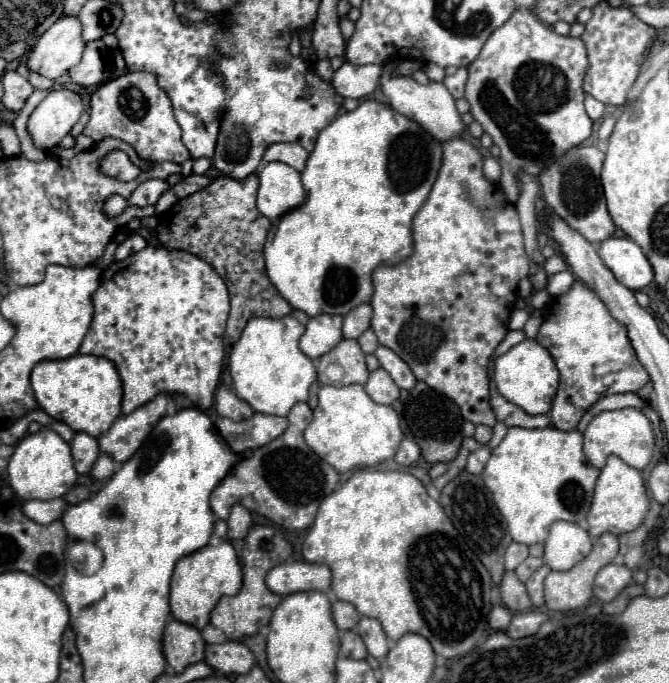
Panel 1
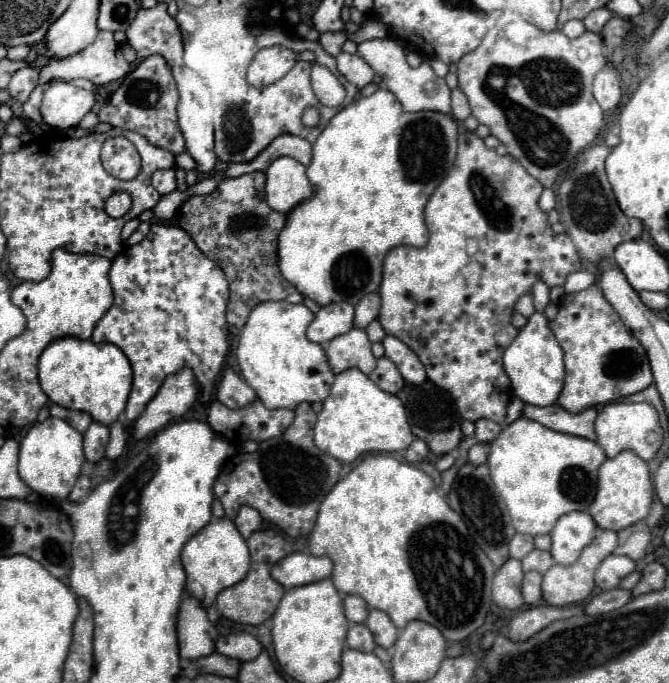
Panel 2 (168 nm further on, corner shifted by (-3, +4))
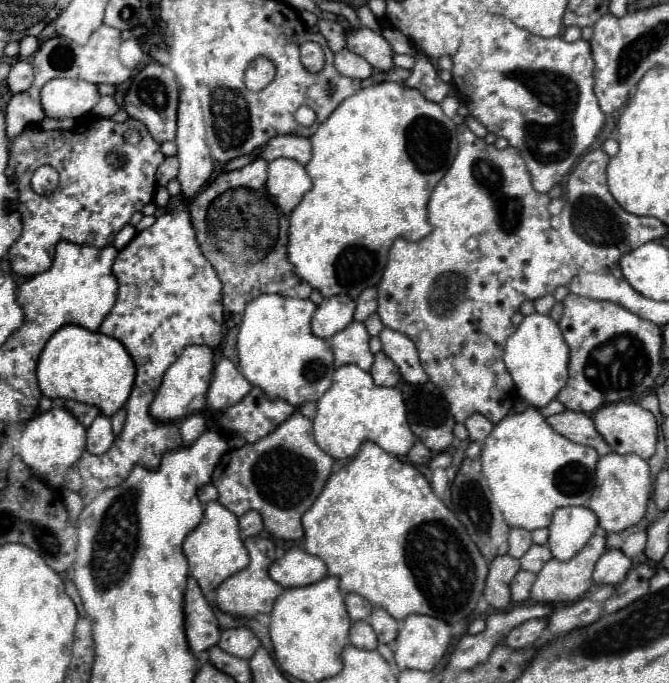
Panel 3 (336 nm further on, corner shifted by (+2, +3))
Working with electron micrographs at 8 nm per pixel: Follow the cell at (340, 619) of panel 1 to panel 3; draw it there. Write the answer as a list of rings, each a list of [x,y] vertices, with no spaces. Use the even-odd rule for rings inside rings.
[[[348,593],[344,597],[344,603],[346,603],[346,611],[348,611],[352,621],[366,621],[370,617],[370,613],[372,613],[372,605],[364,597],[360,597],[356,593]]]

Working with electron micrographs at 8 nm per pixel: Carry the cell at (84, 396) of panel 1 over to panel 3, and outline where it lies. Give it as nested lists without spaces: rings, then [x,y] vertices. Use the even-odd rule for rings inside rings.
[[[78,325],[58,329],[38,359],[38,385],[42,395],[50,399],[74,399],[94,405],[106,417],[112,417],[126,405],[134,385],[134,375],[134,361],[118,339],[106,337],[98,331],[88,331]]]

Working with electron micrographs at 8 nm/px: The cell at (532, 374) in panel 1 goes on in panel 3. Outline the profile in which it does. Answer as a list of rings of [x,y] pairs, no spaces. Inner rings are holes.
[[[540,313],[524,317],[524,321],[506,341],[504,363],[514,379],[518,395],[536,409],[546,407],[552,399],[556,399],[558,391],[564,387],[568,379],[568,347],[564,343],[558,323],[552,321],[548,315]]]

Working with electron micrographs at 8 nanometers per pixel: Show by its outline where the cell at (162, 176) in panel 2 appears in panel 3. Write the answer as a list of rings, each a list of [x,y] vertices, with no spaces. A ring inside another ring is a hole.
[[[166,157],[164,163],[158,167],[158,185],[166,187],[170,179],[176,179],[178,175],[178,159],[176,157]]]

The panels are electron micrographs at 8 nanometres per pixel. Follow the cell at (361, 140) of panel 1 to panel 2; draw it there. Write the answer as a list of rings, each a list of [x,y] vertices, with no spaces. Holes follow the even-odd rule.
[[[385,88],[377,90],[371,96],[359,98],[353,104],[345,106],[343,110],[339,110],[329,120],[329,124],[325,126],[325,130],[321,132],[321,136],[317,138],[317,142],[313,144],[313,160],[311,160],[311,164],[307,168],[307,178],[313,184],[313,198],[305,200],[303,204],[295,206],[289,212],[287,224],[281,230],[281,234],[279,234],[279,268],[281,268],[283,278],[289,280],[295,288],[299,288],[299,292],[303,292],[307,298],[315,300],[321,306],[325,306],[329,302],[351,302],[351,304],[357,304],[365,294],[375,292],[379,288],[379,284],[381,284],[381,278],[383,278],[383,258],[385,258],[385,254],[391,248],[401,246],[401,244],[409,244],[409,246],[417,246],[419,248],[419,246],[425,246],[427,244],[429,232],[427,232],[427,226],[425,226],[423,210],[425,210],[425,204],[427,204],[429,196],[433,194],[433,190],[445,178],[447,166],[453,166],[453,162],[455,162],[457,136],[459,136],[459,126],[457,126],[457,122],[455,122],[453,116],[441,114],[441,112],[433,112],[433,110],[413,112],[413,114],[403,112],[403,108],[401,108],[399,100],[395,98],[395,94],[389,92],[389,90],[385,90]]]

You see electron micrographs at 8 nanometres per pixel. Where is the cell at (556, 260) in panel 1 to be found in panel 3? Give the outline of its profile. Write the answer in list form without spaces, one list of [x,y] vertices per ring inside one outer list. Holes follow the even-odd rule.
[[[458,125],[456,133],[458,133],[458,143],[460,143],[458,155],[456,155],[452,167],[448,169],[448,173],[442,177],[442,181],[434,187],[432,197],[428,201],[428,223],[434,227],[434,231],[428,237],[424,237],[422,241],[416,241],[416,243],[410,243],[406,239],[396,239],[394,241],[390,253],[388,253],[388,263],[386,263],[384,275],[382,275],[380,283],[378,283],[378,315],[380,315],[384,327],[400,331],[400,333],[406,333],[414,341],[414,345],[416,345],[416,349],[420,353],[420,363],[422,363],[426,375],[430,377],[430,381],[446,397],[446,401],[450,405],[450,413],[456,419],[456,423],[464,423],[474,413],[482,413],[492,423],[498,423],[502,417],[506,417],[510,413],[510,409],[514,405],[514,397],[512,397],[514,383],[512,383],[512,377],[506,371],[506,365],[502,361],[506,339],[516,329],[512,325],[510,317],[520,309],[520,305],[524,301],[534,301],[538,297],[554,293],[554,289],[560,287],[560,285],[568,285],[570,279],[580,273],[580,267],[576,265],[570,249],[566,247],[566,243],[560,239],[560,233],[558,233],[558,229],[562,225],[560,213],[562,213],[564,205],[568,205],[566,200],[563,197],[550,199],[546,193],[538,193],[532,187],[532,179],[530,179],[530,173],[526,169],[526,163],[522,161],[522,157],[520,157],[520,153],[516,149],[512,149],[512,147],[506,147],[502,151],[490,149],[494,145],[486,145],[484,139],[476,137],[466,125]]]

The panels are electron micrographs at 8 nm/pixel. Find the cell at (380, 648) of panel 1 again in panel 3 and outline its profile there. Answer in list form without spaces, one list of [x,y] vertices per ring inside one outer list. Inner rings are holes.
[[[376,607],[374,611],[372,611],[372,615],[370,615],[370,625],[372,625],[372,629],[374,629],[374,633],[378,635],[378,641],[380,643],[386,643],[386,645],[390,645],[394,639],[396,639],[396,635],[398,635],[398,621],[396,619],[392,619],[384,609],[380,609],[380,607]]]

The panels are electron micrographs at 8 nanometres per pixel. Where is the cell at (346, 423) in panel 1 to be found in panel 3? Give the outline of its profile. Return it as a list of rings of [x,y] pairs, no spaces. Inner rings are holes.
[[[356,365],[338,367],[332,377],[332,387],[318,399],[314,441],[334,459],[354,457],[366,441],[374,441],[390,455],[406,455],[414,445],[414,435],[408,427],[402,393],[396,387],[374,385],[370,373]]]

